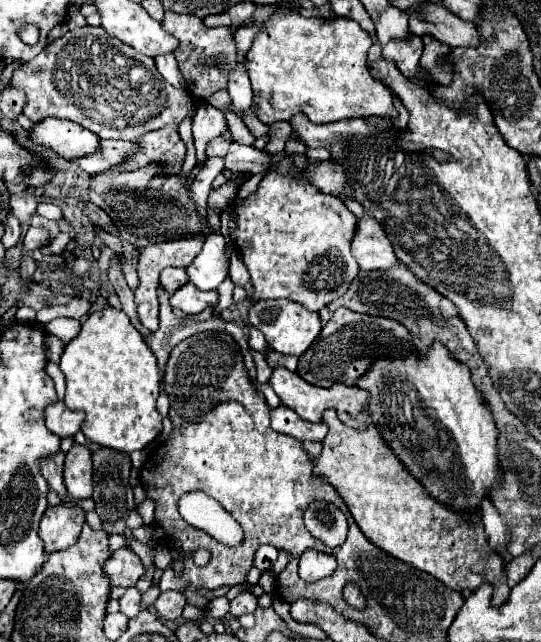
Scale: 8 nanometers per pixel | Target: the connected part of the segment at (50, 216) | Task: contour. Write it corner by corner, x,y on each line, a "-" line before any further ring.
41,202
37,206
37,214
47,218
47,220
61,220
61,208
57,204
51,204
51,202

